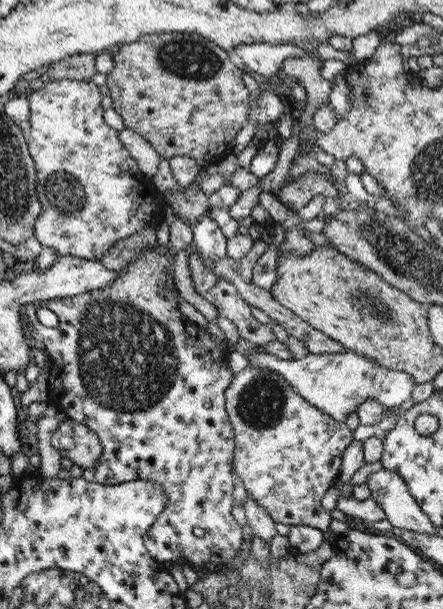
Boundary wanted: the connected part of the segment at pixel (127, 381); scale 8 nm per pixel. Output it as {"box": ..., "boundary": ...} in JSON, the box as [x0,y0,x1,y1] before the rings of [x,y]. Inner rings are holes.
{"box":[21,250,242,573],"boundary":[[[145,250],[143,253],[138,255],[138,259],[132,263],[128,263],[126,267],[120,269],[117,272],[117,277],[113,280],[108,286],[101,288],[100,290],[89,290],[88,292],[83,292],[82,294],[77,294],[76,296],[71,297],[64,297],[64,298],[50,298],[50,299],[43,299],[38,300],[30,303],[25,303],[21,310],[24,314],[26,314],[29,323],[32,324],[32,327],[36,331],[36,337],[38,337],[43,344],[43,348],[49,357],[48,362],[48,379],[47,381],[51,384],[51,386],[56,386],[59,390],[58,392],[58,406],[59,409],[67,416],[67,419],[70,421],[78,422],[79,424],[84,424],[87,426],[92,432],[98,437],[99,443],[101,444],[102,450],[100,456],[97,460],[97,465],[94,467],[94,479],[93,482],[102,485],[114,485],[117,483],[124,483],[124,482],[132,482],[136,480],[144,480],[148,482],[152,482],[152,484],[156,484],[158,486],[162,486],[162,492],[167,494],[167,504],[165,504],[164,510],[158,515],[158,518],[154,521],[154,524],[150,525],[150,528],[144,533],[143,536],[143,543],[146,547],[147,554],[150,555],[156,562],[164,563],[170,562],[173,564],[178,564],[179,566],[190,566],[190,568],[195,568],[197,570],[202,569],[206,570],[207,572],[215,572],[218,573],[222,570],[225,566],[231,565],[234,556],[237,555],[238,547],[242,542],[242,531],[241,527],[236,523],[232,515],[230,514],[230,510],[233,507],[233,499],[232,499],[232,489],[234,485],[234,478],[231,474],[231,462],[233,457],[233,430],[228,422],[228,418],[225,412],[225,396],[224,391],[230,384],[230,380],[232,380],[232,372],[227,368],[227,348],[226,346],[222,346],[222,342],[217,344],[217,341],[214,339],[210,339],[210,335],[206,333],[205,329],[202,327],[198,327],[197,325],[190,324],[187,319],[178,311],[178,303],[176,302],[176,297],[174,292],[176,291],[174,284],[172,282],[172,263],[170,260],[167,259],[166,256],[160,255],[160,253],[154,253],[151,250]],[[40,306],[46,306],[48,310],[54,312],[57,318],[57,326],[54,327],[46,327],[43,326],[38,319],[36,319],[36,308],[40,308]]]}

